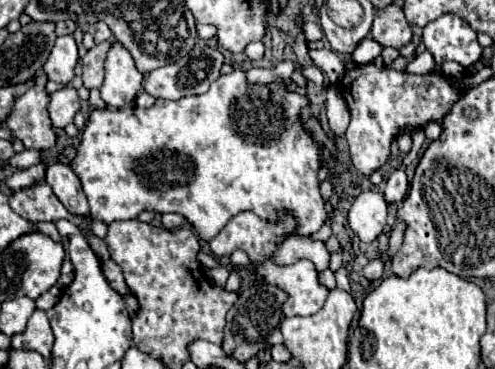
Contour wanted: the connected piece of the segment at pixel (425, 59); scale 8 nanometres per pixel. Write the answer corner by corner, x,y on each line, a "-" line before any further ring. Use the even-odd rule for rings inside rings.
426,51
426,53
420,53
416,55
408,67
406,67
406,73
412,73
412,75
424,75
424,73
430,73
434,69
434,59
432,55

